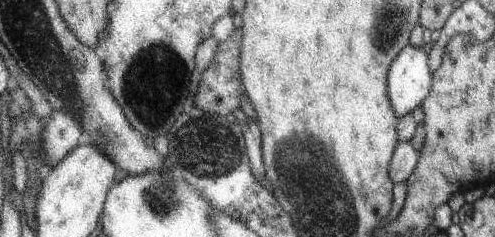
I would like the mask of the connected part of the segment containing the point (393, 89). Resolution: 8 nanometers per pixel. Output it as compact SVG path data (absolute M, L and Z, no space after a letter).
M414 46L402 48L388 70L388 94L398 118L426 100L430 82L434 82L434 74L430 74L426 52Z

